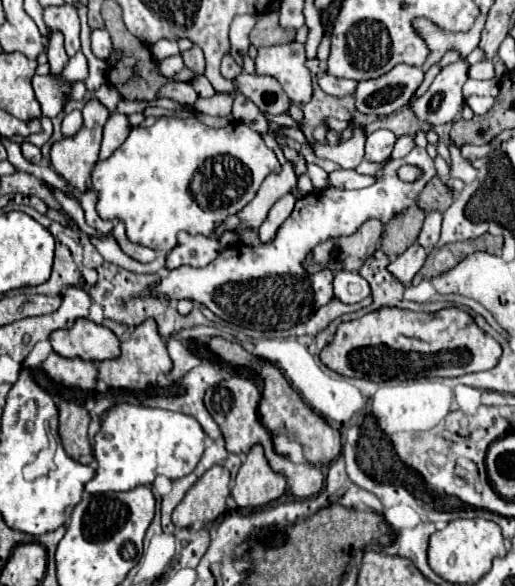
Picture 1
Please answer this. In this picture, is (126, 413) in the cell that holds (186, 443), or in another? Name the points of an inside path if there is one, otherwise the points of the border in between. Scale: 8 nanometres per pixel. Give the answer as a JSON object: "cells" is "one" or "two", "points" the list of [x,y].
{"cells":"one","points":[[169,424]]}

